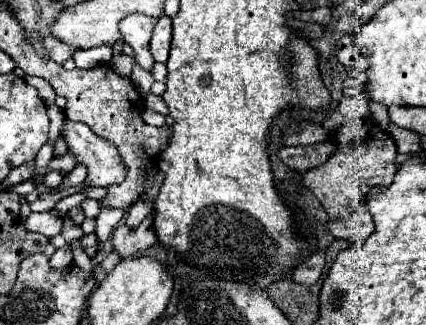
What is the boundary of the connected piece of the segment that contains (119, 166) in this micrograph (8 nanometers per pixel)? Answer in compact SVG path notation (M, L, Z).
M67 119L61 133L65 135L69 149L75 153L77 163L87 165L89 185L111 187L125 181L127 167L113 143L105 143L105 139L99 139L85 123L73 123Z

